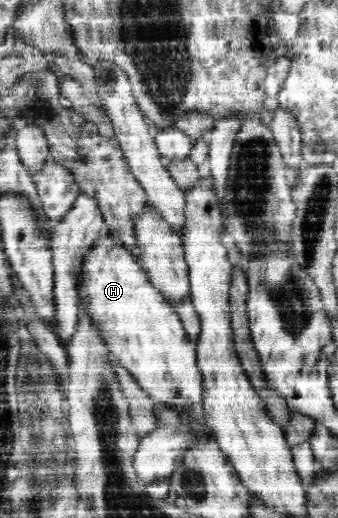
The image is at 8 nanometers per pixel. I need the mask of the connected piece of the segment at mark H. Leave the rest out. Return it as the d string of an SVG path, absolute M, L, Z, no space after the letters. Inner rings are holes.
M105 231L83 259L78 283L80 309L90 317L98 334L105 342L113 360L120 362L136 379L140 391L145 391L154 403L164 403L179 412L187 412L201 417L205 379L198 370L198 350L189 339L182 319L177 315L173 303L169 303L148 278L139 257L115 242L115 238Z

